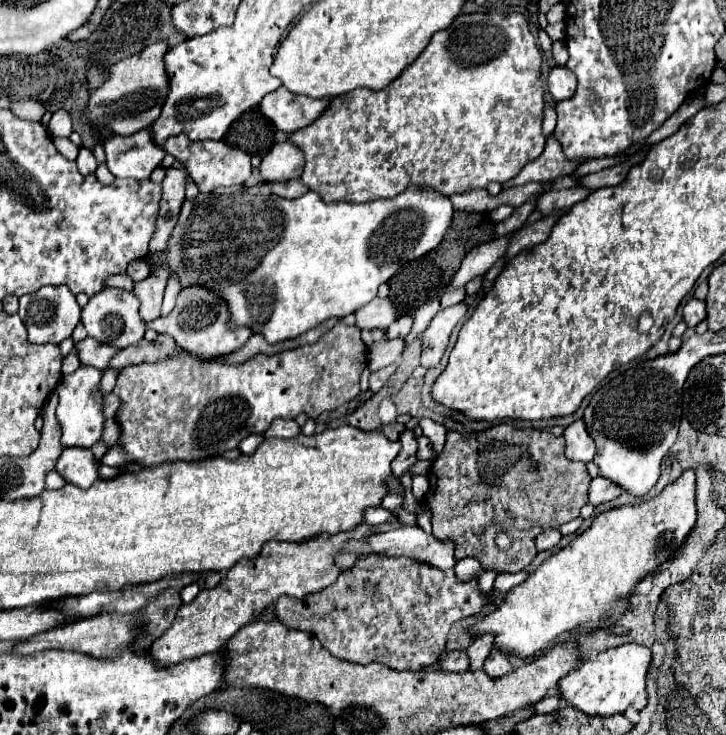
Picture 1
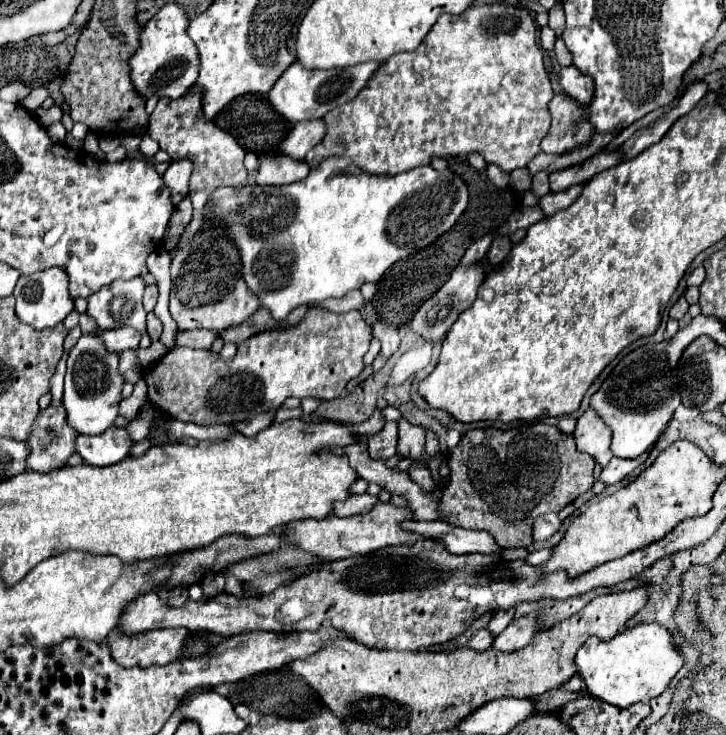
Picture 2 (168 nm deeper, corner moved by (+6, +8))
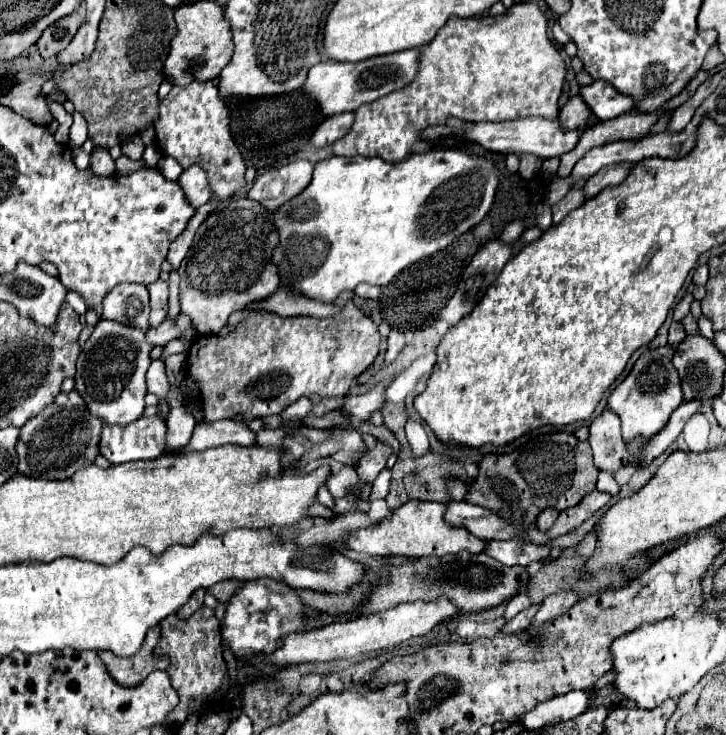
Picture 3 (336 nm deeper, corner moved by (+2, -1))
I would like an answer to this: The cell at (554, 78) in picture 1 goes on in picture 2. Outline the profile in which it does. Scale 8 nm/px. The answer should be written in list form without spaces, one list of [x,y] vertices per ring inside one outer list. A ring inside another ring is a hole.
[[[563,67],[559,83],[565,93],[569,93],[573,99],[577,99],[581,105],[587,105],[593,101],[593,79],[577,71],[577,67]]]

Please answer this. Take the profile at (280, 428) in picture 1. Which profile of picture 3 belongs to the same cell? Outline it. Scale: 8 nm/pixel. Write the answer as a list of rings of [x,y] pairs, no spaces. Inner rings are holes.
[[[217,420],[213,424],[199,422],[193,430],[189,444],[183,450],[171,452],[189,452],[189,450],[207,450],[225,444],[239,444],[239,446],[253,446],[255,432],[251,432],[245,424],[237,420]]]

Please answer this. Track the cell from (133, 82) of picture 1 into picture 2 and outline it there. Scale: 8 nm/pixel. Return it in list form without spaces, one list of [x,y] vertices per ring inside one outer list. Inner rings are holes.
[[[177,3],[163,5],[157,15],[145,25],[141,33],[141,47],[129,61],[131,79],[141,97],[149,99],[153,95],[159,95],[179,99],[179,95],[183,95],[197,81],[201,63],[197,59],[197,47],[193,47],[193,41],[187,35],[187,27],[187,11]]]

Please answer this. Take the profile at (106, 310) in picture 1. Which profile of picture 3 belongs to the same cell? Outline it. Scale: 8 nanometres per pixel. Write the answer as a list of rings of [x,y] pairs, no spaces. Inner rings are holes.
[[[119,284],[103,300],[103,318],[133,328],[149,328],[149,292],[141,284]]]

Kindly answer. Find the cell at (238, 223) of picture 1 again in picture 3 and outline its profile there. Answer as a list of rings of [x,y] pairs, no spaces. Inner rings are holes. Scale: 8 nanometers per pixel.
[[[429,148],[427,152],[413,154],[409,160],[403,160],[403,162],[397,162],[397,164],[389,164],[385,160],[365,158],[365,156],[353,156],[353,158],[331,156],[327,160],[321,160],[321,162],[315,164],[311,184],[301,194],[297,194],[295,198],[287,200],[283,206],[273,210],[273,224],[279,232],[279,244],[273,250],[273,264],[277,266],[277,274],[279,274],[279,280],[281,280],[279,286],[287,288],[287,290],[293,290],[293,292],[299,292],[305,298],[325,302],[325,304],[333,302],[341,292],[355,290],[359,284],[387,286],[403,268],[419,262],[425,256],[433,256],[435,252],[449,246],[457,236],[461,236],[469,228],[477,226],[483,220],[483,216],[489,212],[489,208],[493,204],[493,198],[495,198],[495,190],[497,190],[497,168],[495,168],[493,160],[483,158],[483,156],[473,156],[469,152],[455,150],[455,148]]]

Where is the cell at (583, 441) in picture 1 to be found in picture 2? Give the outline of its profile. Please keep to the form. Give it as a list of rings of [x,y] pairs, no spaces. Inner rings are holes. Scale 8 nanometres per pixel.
[[[587,409],[579,419],[575,427],[575,441],[577,449],[583,453],[589,453],[601,467],[607,467],[611,461],[611,431],[605,427],[605,421],[593,411]]]

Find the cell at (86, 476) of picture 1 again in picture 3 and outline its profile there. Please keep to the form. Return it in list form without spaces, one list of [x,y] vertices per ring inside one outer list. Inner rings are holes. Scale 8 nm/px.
[[[157,416],[139,418],[125,428],[103,428],[99,454],[111,464],[153,460],[165,452],[165,422]]]

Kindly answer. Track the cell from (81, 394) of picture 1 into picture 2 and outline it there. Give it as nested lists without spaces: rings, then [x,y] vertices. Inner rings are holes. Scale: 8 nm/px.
[[[97,331],[81,335],[77,345],[69,351],[65,373],[63,405],[67,409],[69,425],[87,435],[101,435],[107,431],[119,415],[123,383],[123,375],[119,373],[119,355],[105,351],[105,347],[97,343]]]

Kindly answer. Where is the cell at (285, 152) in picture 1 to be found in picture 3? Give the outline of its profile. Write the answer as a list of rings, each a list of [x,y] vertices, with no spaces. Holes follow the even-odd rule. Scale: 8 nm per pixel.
[[[343,112],[333,118],[329,116],[315,128],[311,142],[315,144],[315,148],[331,146],[335,140],[339,140],[341,136],[345,136],[349,132],[351,124],[353,124],[353,112]]]

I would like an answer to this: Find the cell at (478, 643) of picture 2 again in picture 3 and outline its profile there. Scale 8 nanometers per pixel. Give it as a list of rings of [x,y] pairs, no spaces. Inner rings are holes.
[[[531,606],[531,608],[527,608],[525,612],[521,612],[519,616],[511,618],[511,620],[501,628],[501,634],[517,634],[517,632],[523,632],[523,630],[527,628],[529,620],[533,620],[537,608],[539,608],[539,606]]]

